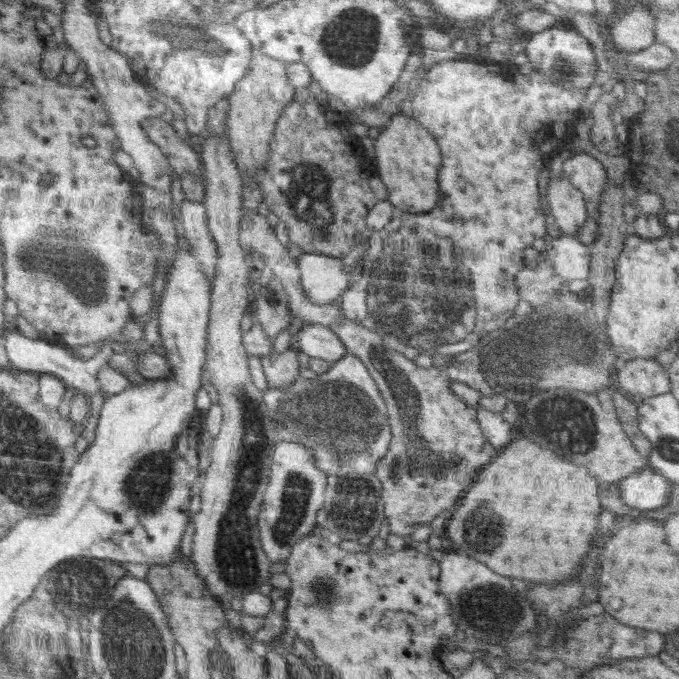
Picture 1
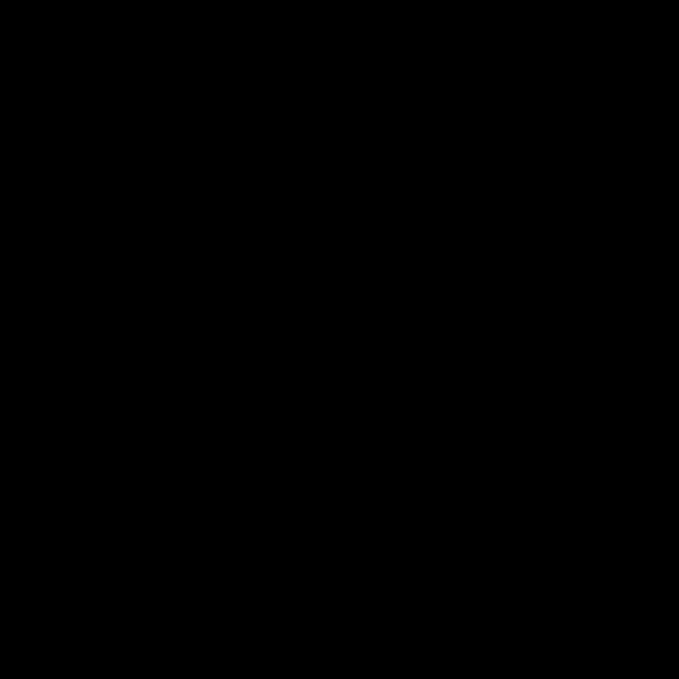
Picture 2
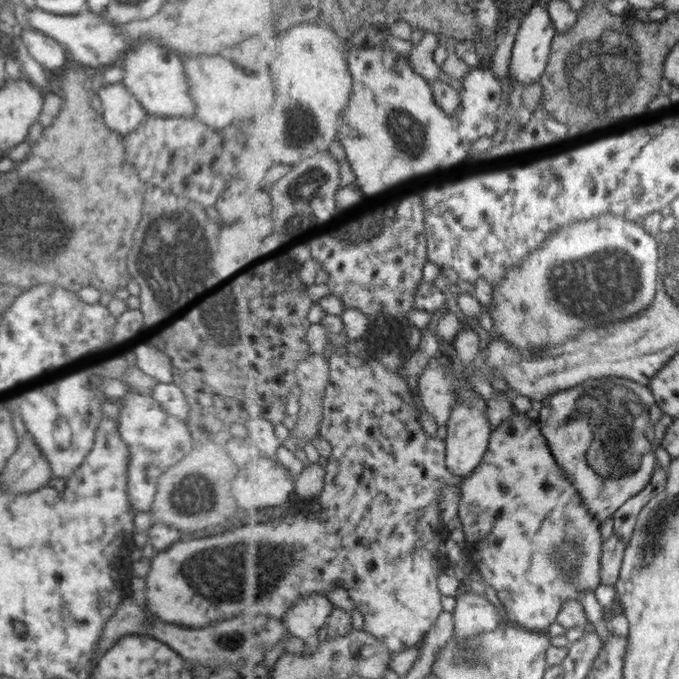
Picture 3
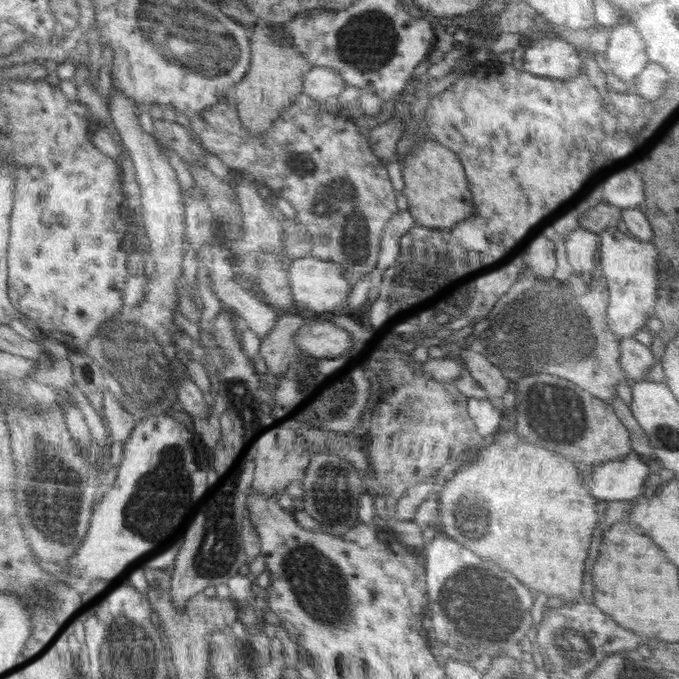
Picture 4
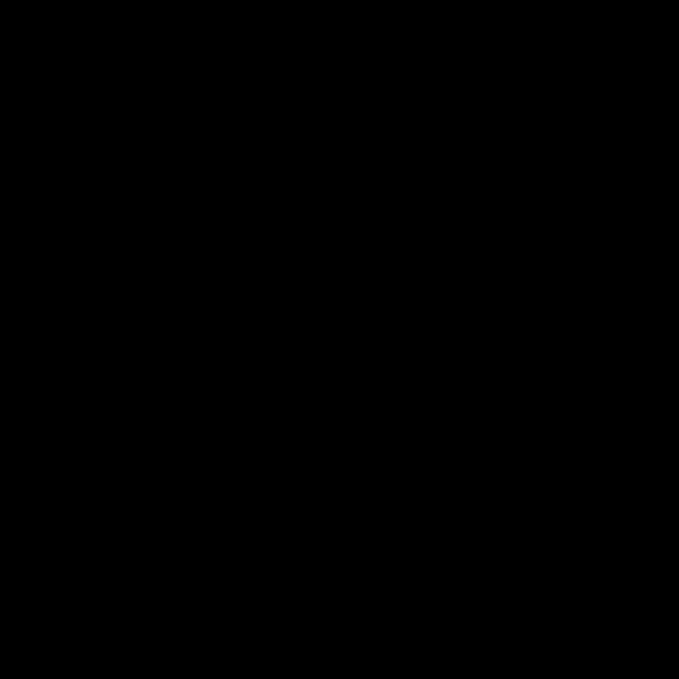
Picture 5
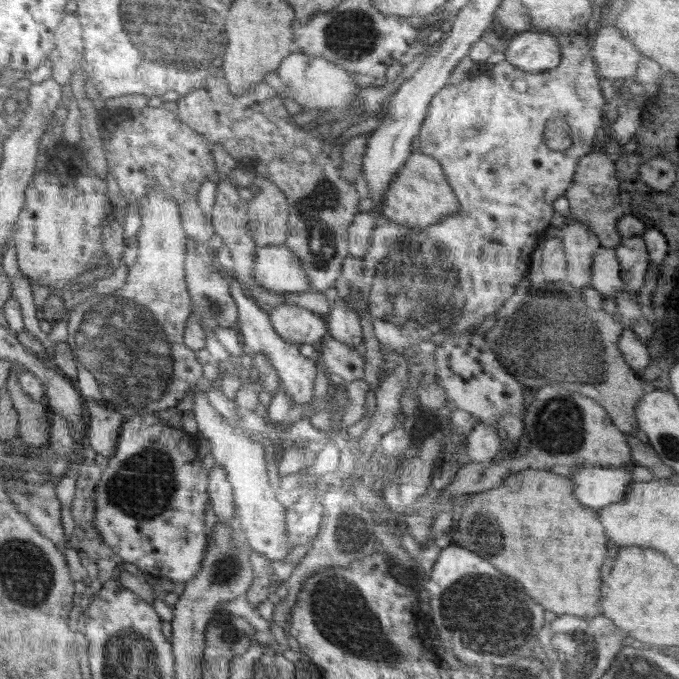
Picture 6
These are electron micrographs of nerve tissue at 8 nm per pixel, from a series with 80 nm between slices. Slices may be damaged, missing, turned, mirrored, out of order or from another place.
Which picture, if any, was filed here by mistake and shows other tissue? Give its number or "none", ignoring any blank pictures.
3

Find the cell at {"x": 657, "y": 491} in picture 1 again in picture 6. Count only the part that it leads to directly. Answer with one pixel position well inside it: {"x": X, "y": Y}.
{"x": 595, "y": 487}

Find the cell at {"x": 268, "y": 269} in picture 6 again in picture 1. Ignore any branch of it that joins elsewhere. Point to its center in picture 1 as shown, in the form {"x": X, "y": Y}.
{"x": 323, "y": 279}

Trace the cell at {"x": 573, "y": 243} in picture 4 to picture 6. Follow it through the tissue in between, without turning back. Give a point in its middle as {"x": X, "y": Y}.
{"x": 606, "y": 276}

